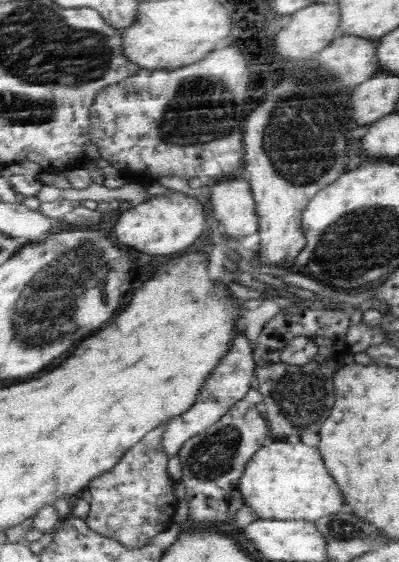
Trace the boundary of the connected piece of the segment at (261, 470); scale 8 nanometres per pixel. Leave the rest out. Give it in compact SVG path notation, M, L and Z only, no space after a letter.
M277 440L261 449L249 463L249 470L245 472L244 478L241 480L240 490L243 498L249 498L249 500L245 500L245 502L249 502L246 505L257 512L259 519L265 518L265 520L295 520L317 523L330 515L341 513L346 505L343 490L337 484L335 476L327 468L325 457L320 448L297 440Z

